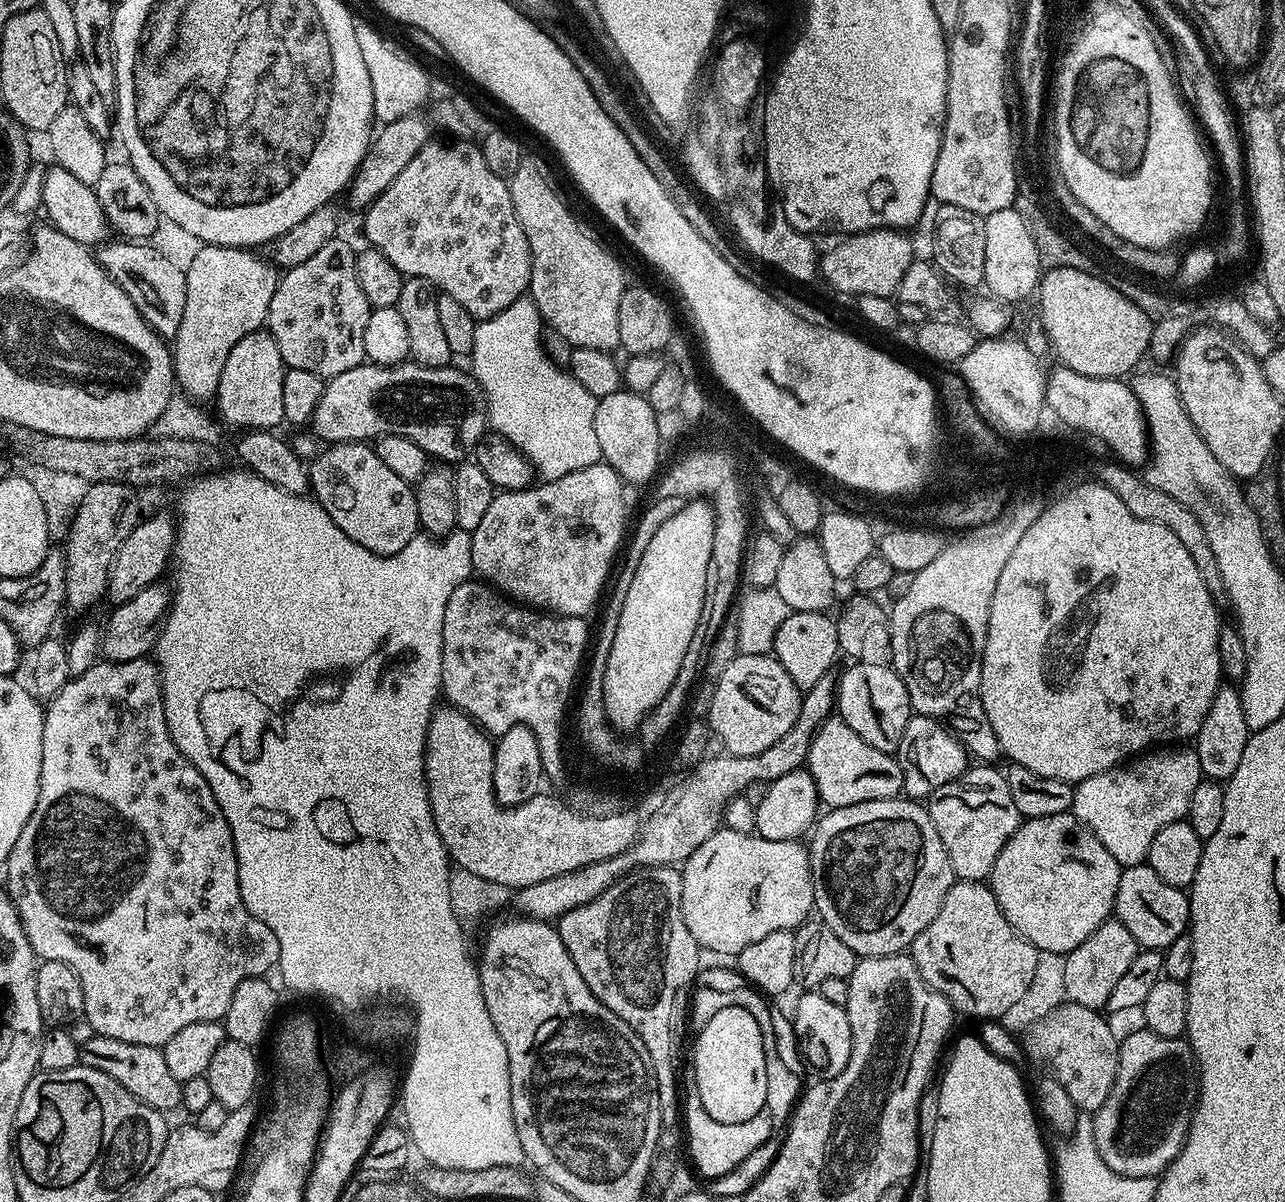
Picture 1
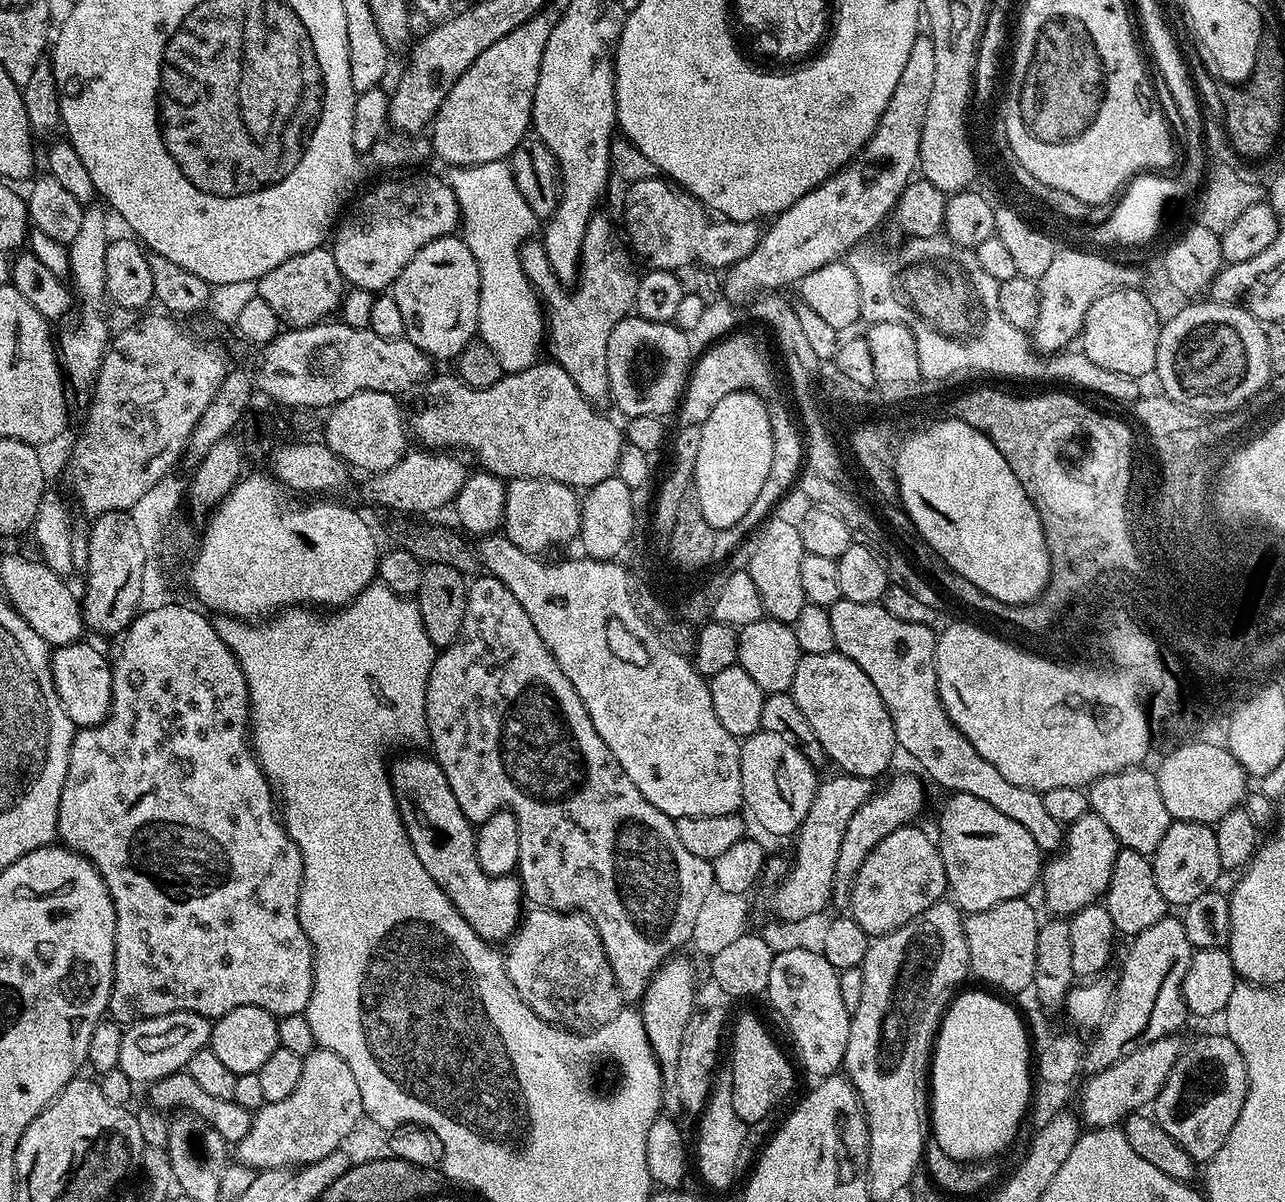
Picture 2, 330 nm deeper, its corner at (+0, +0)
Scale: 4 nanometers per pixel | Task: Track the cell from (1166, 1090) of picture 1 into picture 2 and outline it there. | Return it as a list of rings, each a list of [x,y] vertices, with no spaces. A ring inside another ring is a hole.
[[[1227,1034],[1219,1035],[1204,1036],[1181,1051],[1170,1078],[1166,1078],[1154,1101],[1154,1118],[1162,1130],[1197,1162],[1212,1160],[1222,1150],[1222,1142],[1234,1130],[1248,1093],[1246,1062]]]

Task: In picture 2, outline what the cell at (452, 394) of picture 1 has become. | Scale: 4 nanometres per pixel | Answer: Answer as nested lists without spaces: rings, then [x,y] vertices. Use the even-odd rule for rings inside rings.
[[[537,362],[531,364],[529,368],[509,371],[498,382],[494,382],[494,386],[489,388],[475,388],[466,382],[462,382],[459,376],[449,374],[449,376],[429,375],[427,378],[415,385],[412,396],[412,412],[410,408],[410,432],[413,437],[416,436],[421,440],[423,447],[428,450],[460,450],[456,448],[469,448],[476,455],[476,460],[481,469],[490,472],[494,476],[501,478],[515,478],[517,476],[544,476],[547,480],[557,480],[563,484],[569,484],[577,490],[587,490],[595,486],[596,483],[602,482],[614,475],[620,466],[620,453],[626,447],[626,437],[622,431],[621,425],[615,424],[608,416],[600,413],[601,409],[592,401],[582,394],[582,390],[578,390],[578,386],[574,382],[574,378],[570,378],[570,374],[566,370],[562,370],[562,366],[555,362]]]

